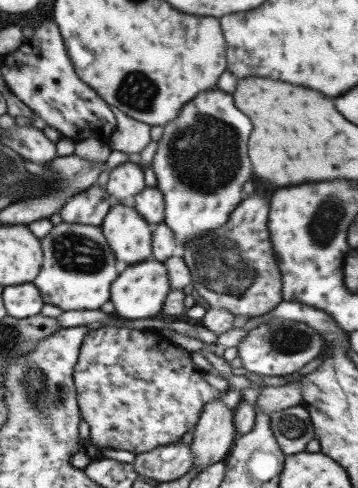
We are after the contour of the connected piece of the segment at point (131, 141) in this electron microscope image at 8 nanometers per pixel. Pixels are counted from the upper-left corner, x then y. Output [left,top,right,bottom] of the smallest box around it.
[109,107,151,154]

